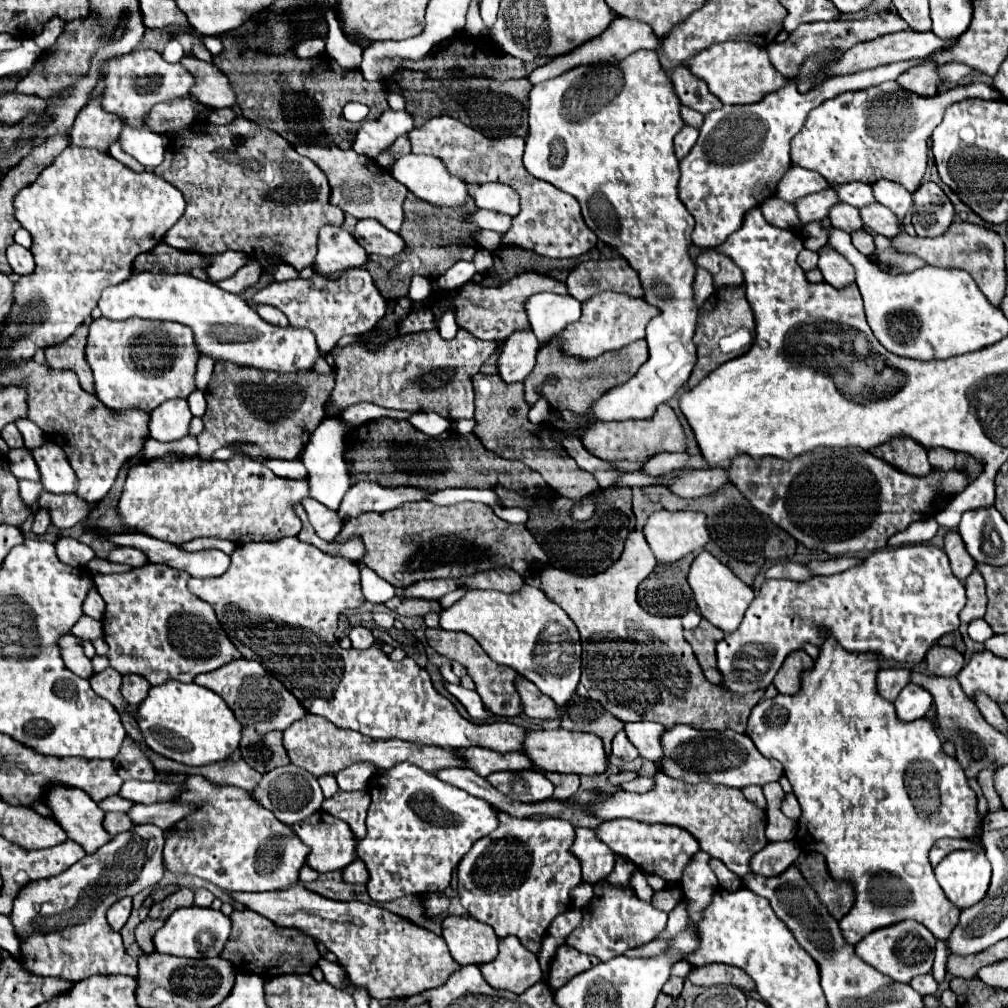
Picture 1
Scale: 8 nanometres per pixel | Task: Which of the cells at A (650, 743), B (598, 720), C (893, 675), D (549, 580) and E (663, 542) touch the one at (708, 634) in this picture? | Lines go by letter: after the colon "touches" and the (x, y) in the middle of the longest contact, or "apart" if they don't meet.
A: apart
B: apart
C: apart
D: touches (697, 660)
E: apart

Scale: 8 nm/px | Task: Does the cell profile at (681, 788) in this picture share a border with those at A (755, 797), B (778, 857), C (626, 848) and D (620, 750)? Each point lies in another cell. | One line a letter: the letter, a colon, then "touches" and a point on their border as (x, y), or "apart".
A: touches (750, 800)
B: touches (754, 855)
C: touches (661, 823)
D: apart

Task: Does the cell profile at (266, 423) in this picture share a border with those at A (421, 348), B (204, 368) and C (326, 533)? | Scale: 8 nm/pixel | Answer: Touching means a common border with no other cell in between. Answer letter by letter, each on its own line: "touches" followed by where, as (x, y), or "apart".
A: touches (334, 385)
B: touches (210, 377)
C: apart

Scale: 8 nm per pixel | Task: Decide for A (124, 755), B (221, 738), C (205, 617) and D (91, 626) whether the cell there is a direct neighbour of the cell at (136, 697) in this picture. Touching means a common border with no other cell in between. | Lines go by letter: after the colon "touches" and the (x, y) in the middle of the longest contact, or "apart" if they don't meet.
A: apart
B: touches (145, 698)
C: touches (140, 676)
D: apart

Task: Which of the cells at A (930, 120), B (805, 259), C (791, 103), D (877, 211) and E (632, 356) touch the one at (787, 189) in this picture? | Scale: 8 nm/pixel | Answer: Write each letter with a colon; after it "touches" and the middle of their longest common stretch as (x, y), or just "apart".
A: touches (813, 170)
B: apart
C: touches (781, 179)
D: apart
E: apart

